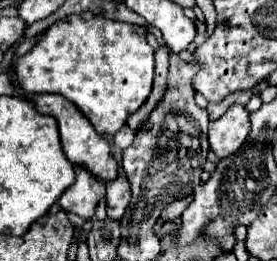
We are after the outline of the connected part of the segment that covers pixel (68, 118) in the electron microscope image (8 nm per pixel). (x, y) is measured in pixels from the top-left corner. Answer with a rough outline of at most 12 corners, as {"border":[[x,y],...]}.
{"border":[[60,94],[32,96],[60,126],[72,164],[102,180],[118,176],[108,140]]}

